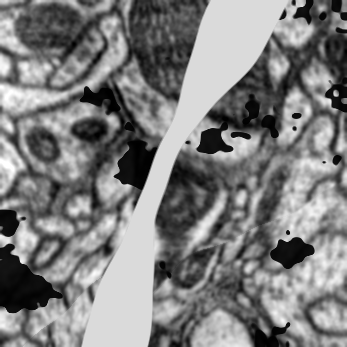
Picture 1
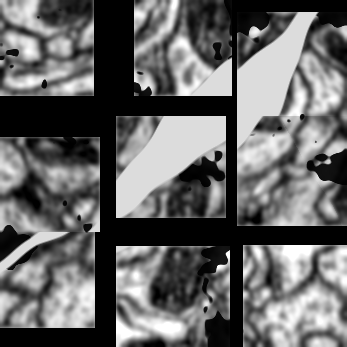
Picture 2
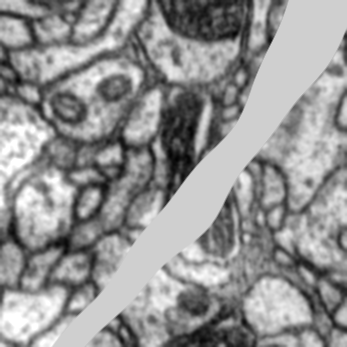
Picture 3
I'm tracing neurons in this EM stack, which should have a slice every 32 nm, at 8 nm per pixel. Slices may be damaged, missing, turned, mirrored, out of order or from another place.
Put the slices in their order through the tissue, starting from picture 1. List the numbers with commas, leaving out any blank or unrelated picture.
1, 3, 2

